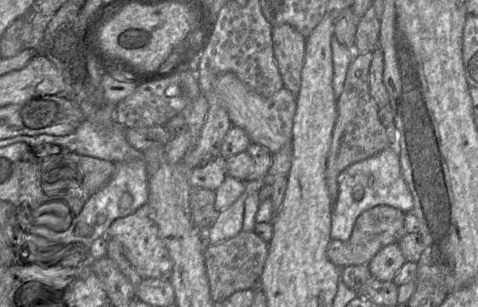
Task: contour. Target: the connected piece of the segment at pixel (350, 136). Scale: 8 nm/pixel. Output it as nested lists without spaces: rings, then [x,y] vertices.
[[[373,53],[355,54],[354,58],[348,68],[348,71],[347,71],[343,92],[340,95],[340,97],[336,100],[337,119],[336,119],[336,123],[333,128],[331,146],[330,146],[330,150],[329,150],[329,153],[327,156],[327,165],[326,165],[326,183],[327,183],[329,196],[332,200],[332,207],[333,207],[333,203],[335,202],[335,200],[338,197],[338,176],[339,176],[339,174],[345,168],[352,165],[353,163],[362,161],[369,157],[372,157],[372,156],[378,154],[379,152],[381,152],[382,150],[389,147],[389,141],[388,141],[388,137],[386,135],[386,128],[383,126],[383,124],[381,123],[381,121],[379,119],[379,110],[380,109],[379,109],[378,105],[376,104],[375,100],[373,99],[373,97],[371,96],[370,90],[369,90],[369,69],[370,69],[370,64],[371,64],[372,58],[373,58]]]

